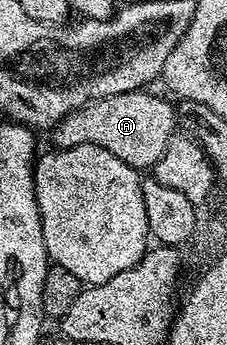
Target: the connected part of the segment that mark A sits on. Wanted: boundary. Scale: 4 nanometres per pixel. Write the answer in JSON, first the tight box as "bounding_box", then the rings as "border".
{"bounding_box":[50,89,178,172],"border":[[[147,89],[122,92],[118,96],[106,96],[97,102],[86,104],[52,127],[50,137],[59,149],[74,148],[78,144],[98,144],[126,164],[144,172],[155,167],[156,161],[166,152],[166,144],[177,133],[178,110],[164,98],[148,94]]]}

